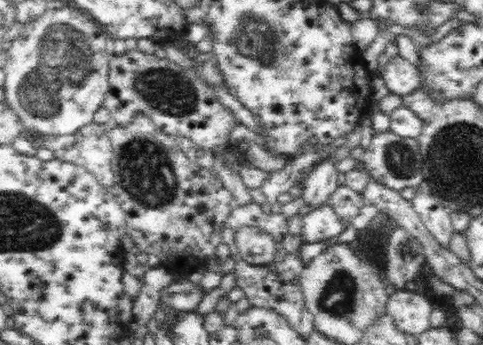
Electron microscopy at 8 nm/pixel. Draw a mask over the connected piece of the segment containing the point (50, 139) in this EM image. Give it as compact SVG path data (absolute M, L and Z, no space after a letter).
M90 123L78 128L73 134L40 135L40 146L52 150L56 158L74 162L94 174L98 184L111 189L115 184L112 171L113 149L102 124Z

